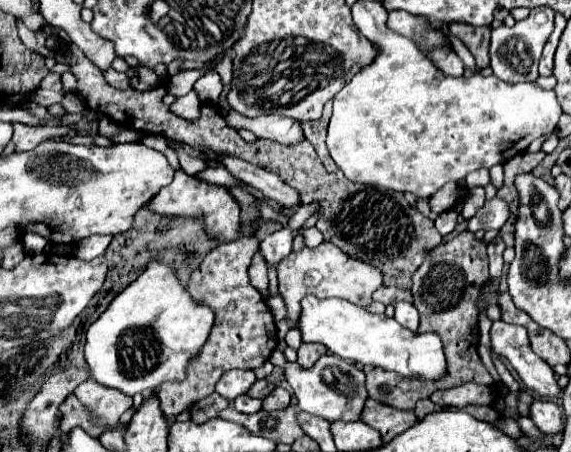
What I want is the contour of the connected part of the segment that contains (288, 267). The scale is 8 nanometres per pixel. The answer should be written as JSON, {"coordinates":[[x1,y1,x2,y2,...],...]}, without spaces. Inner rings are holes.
{"coordinates":[[323,242,315,250,303,248,301,252,291,252,283,262,279,262,277,274,279,274,279,292,287,302,289,320,293,322,299,318,301,312,299,304,307,294,315,294,317,298,343,298,365,308,373,302,371,294,379,288,379,284,383,284,383,274,375,266,349,258,331,242]]}

